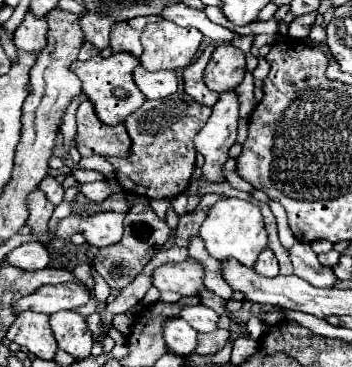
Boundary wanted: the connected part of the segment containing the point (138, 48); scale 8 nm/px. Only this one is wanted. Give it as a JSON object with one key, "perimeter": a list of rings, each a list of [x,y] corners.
{"perimeter":[[[139,16],[133,20],[115,22],[111,28],[111,34],[109,34],[111,52],[113,54],[115,52],[129,52],[135,58],[139,58],[143,52],[143,46],[139,44],[139,36],[141,36],[143,28],[155,20],[159,20],[159,16]]]}

